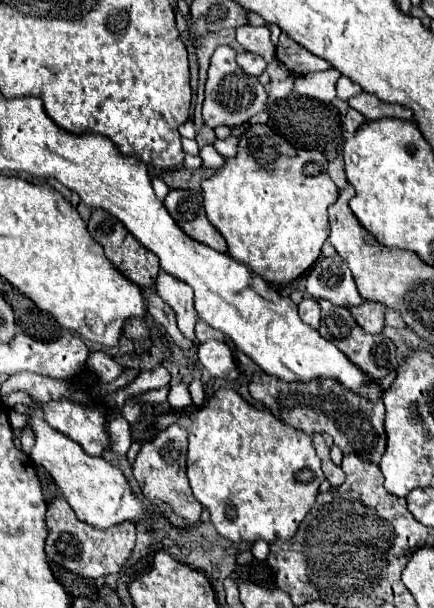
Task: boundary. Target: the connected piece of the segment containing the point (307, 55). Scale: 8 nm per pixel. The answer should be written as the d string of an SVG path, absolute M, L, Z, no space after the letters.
M284 32L280 34L280 42L278 42L278 48L276 48L276 58L292 74L298 74L298 76L330 68L330 64L326 60L314 56L312 52L308 52L306 48L302 48L298 42L290 40L290 36L286 36Z

